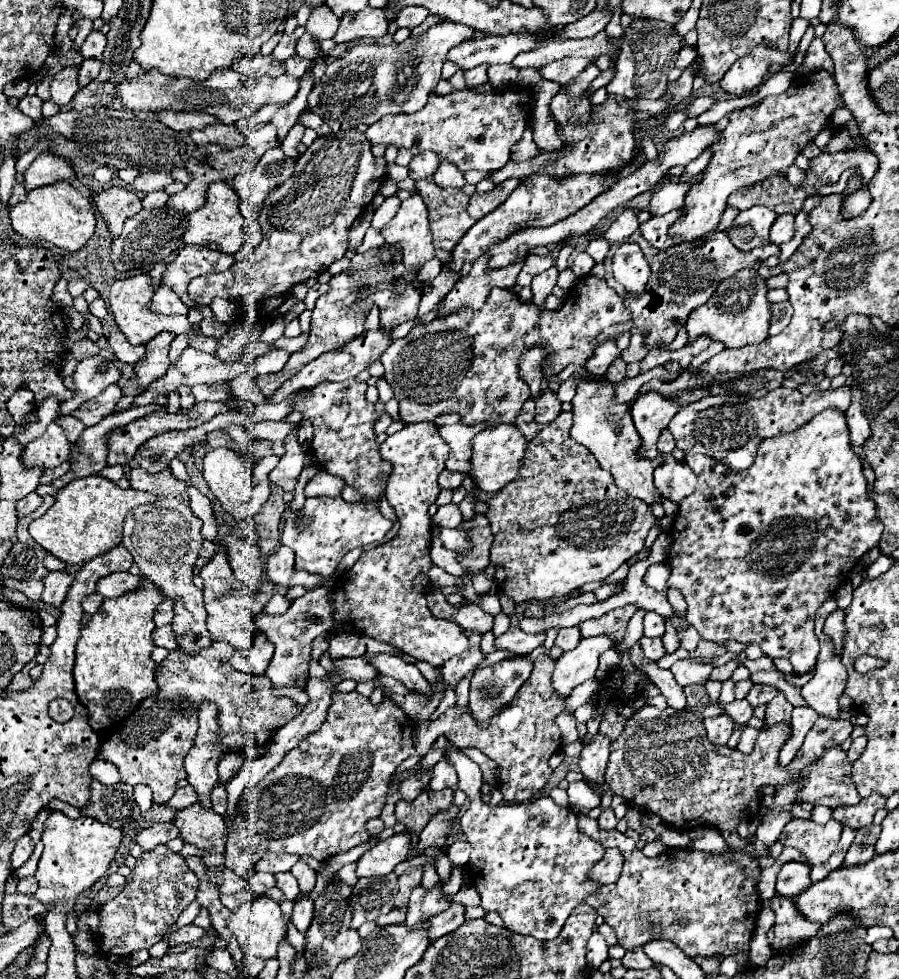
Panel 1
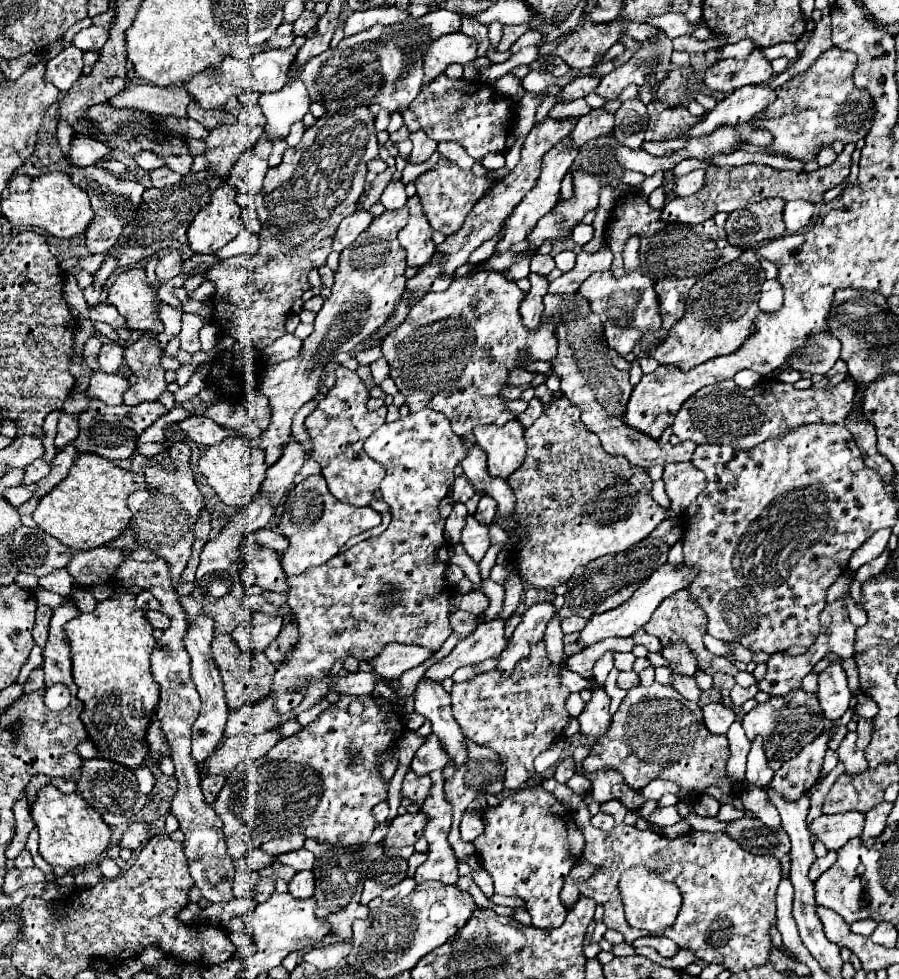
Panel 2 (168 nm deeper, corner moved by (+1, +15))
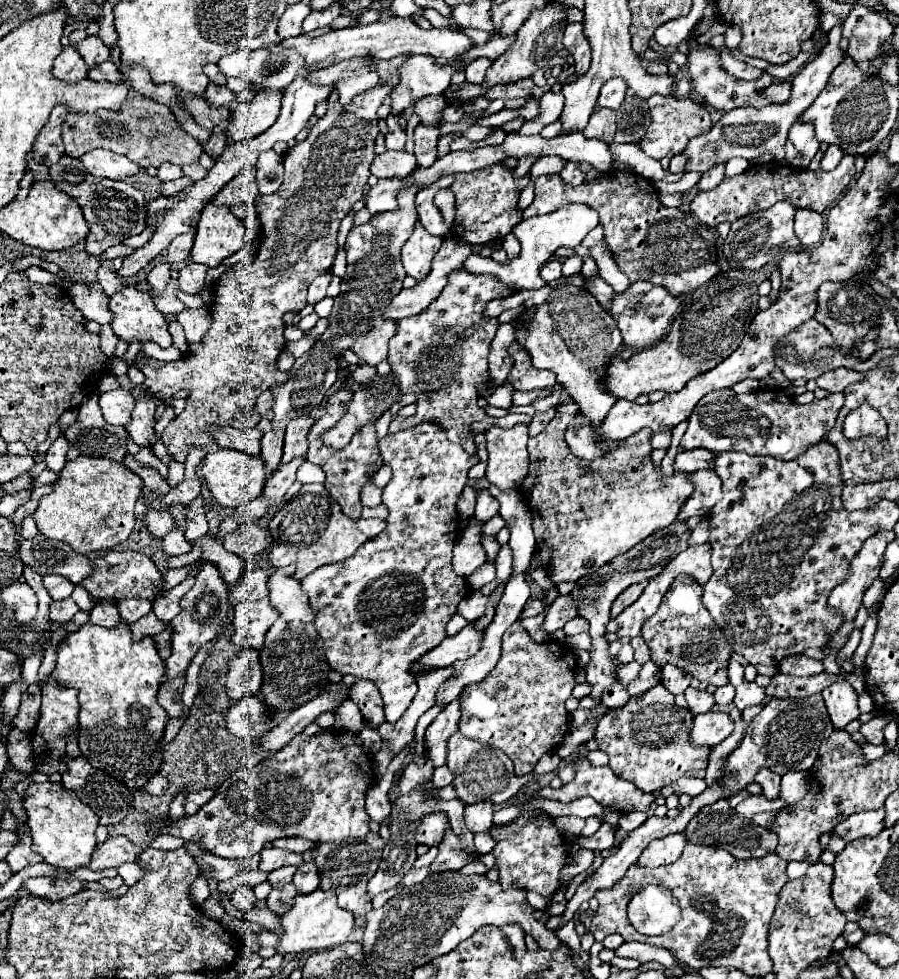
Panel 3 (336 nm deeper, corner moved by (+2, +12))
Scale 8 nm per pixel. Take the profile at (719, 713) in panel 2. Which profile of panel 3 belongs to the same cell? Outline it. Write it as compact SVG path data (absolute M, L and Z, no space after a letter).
M709 711L703 715L695 715L691 729L691 743L695 745L719 745L733 731L733 721L727 713Z

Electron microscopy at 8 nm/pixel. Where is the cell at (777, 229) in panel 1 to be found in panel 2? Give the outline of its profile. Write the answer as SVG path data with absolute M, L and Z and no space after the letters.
M806 200L786 202L784 222L786 222L788 232L800 232L800 230L804 230L810 224L812 216L814 216L814 204L810 204Z

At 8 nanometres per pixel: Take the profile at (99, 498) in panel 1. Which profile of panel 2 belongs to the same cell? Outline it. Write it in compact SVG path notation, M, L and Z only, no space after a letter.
M80 454L68 476L40 500L34 520L44 532L76 552L98 548L116 540L128 528L132 512L128 510L126 500L144 486L146 480L142 480L142 474L122 470L98 454Z

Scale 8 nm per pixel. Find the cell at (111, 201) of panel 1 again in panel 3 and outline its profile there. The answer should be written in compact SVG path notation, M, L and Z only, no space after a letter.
M63 155L57 165L51 165L49 173L51 173L51 181L55 181L55 185L61 191L65 191L73 199L77 199L79 205L83 207L83 215L89 225L89 235L85 239L85 243L87 243L85 251L89 255L99 257L107 247L117 245L131 235L139 235L145 229L145 225L147 225L145 199L143 199L143 193L139 189L135 189L133 185L123 183L123 181L97 179L91 173L87 173L87 169L83 167L83 163L79 159L73 159L67 155Z

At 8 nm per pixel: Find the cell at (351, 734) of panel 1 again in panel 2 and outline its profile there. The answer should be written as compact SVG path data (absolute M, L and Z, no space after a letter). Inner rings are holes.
M371 695L340 696L338 704L332 704L318 720L310 722L302 732L296 736L288 736L278 742L266 756L258 760L240 762L226 778L216 802L212 804L214 812L222 820L228 856L232 860L242 858L252 848L262 846L264 842L288 836L288 834L304 834L306 838L316 838L318 842L328 844L358 844L366 842L376 828L376 818L372 808L386 800L388 784L382 780L378 770L378 756L382 756L394 742L402 736L404 724L400 712L382 712L374 704ZM360 701L364 712L360 716L352 716L348 712L350 702Z

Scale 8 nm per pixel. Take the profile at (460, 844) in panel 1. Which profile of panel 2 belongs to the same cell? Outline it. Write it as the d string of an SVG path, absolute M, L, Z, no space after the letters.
M468 810L468 812L464 812L462 824L460 824L462 840L472 842L472 840L476 840L484 832L484 820L482 818L484 818L484 814L480 810Z

